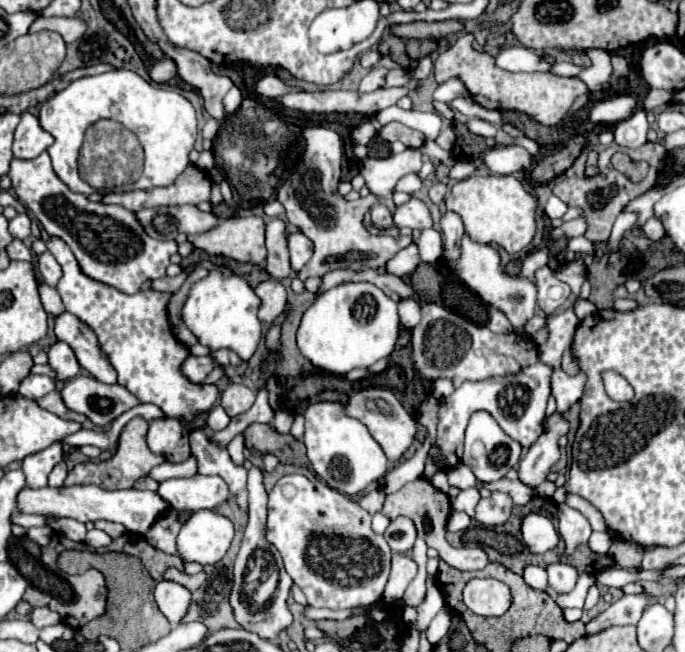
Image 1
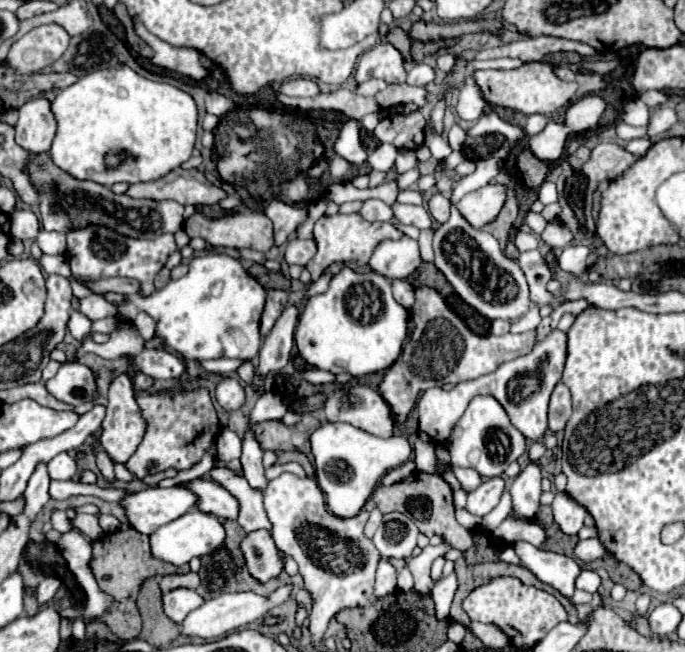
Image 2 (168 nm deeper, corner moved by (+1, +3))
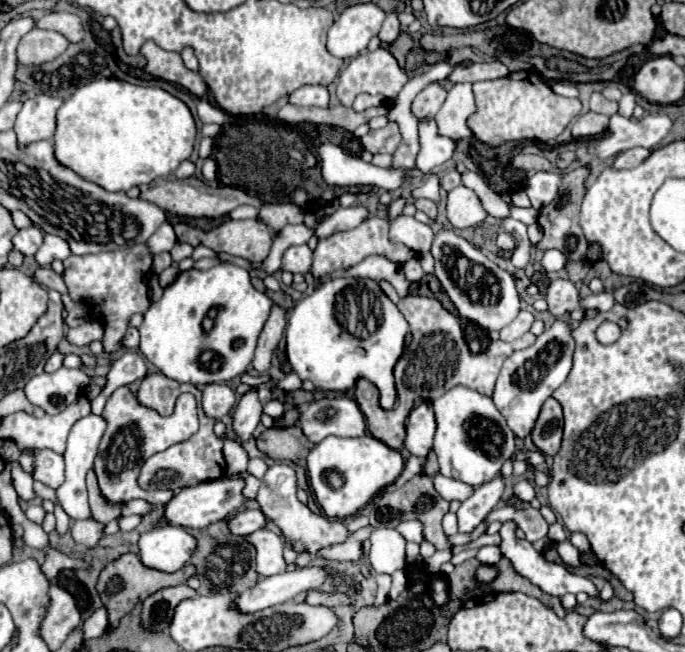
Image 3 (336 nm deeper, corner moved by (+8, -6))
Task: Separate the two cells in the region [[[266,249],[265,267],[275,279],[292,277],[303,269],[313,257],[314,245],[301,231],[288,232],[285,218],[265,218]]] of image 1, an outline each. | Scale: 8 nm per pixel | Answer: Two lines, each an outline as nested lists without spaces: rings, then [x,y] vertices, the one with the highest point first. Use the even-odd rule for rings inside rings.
[[[265,218],[266,221],[266,249],[265,267],[267,273],[275,279],[284,279],[294,275],[290,266],[288,252],[288,224],[285,218]]]
[[[293,230],[293,232],[295,234],[289,231],[287,235],[288,252],[291,269],[293,269],[294,274],[298,274],[303,269],[303,266],[309,262],[310,258],[313,257],[314,245],[301,231]]]

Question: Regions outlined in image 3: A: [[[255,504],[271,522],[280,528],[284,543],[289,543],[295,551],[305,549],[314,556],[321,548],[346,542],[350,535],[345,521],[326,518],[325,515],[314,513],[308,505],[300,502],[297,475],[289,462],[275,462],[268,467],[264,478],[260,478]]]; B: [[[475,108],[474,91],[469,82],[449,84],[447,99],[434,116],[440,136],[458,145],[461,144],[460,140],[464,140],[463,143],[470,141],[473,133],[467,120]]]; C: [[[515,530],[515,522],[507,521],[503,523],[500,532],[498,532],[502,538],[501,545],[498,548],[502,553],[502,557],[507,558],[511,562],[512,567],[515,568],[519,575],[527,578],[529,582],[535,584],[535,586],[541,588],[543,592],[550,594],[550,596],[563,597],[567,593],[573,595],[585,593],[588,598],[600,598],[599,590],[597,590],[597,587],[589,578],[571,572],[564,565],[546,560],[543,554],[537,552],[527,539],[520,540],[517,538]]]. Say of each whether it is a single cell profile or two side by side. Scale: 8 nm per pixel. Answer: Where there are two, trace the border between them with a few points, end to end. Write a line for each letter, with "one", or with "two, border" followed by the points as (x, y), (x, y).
A: one
B: one
C: one

